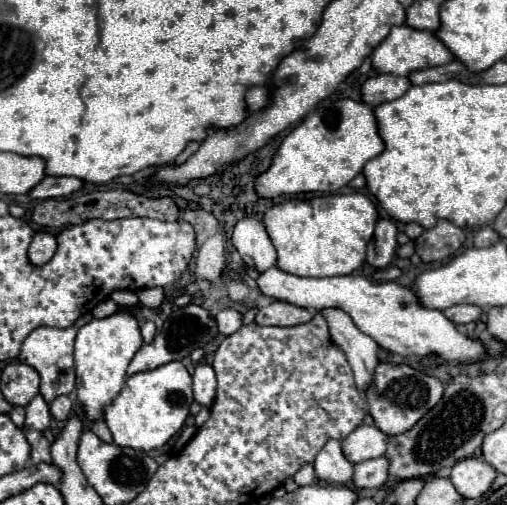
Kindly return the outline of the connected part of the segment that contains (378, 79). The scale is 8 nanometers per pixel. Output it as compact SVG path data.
M379 74L373 78L367 78L361 86L361 100L369 106L379 106L383 102L395 100L407 92L411 82L407 76L395 76L395 74Z

